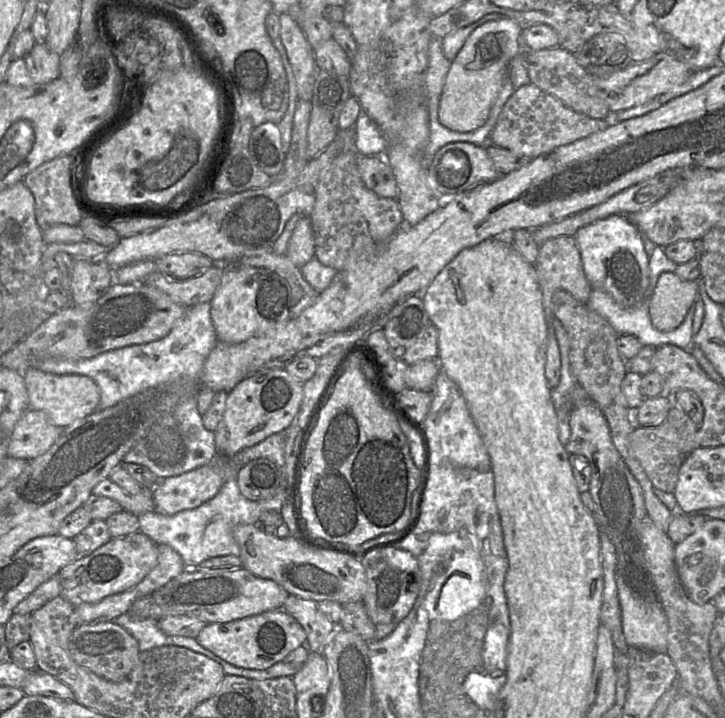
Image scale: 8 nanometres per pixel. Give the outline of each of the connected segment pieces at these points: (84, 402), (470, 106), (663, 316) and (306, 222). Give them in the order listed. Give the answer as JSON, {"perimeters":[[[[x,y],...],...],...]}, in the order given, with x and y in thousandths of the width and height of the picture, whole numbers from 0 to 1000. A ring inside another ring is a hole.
{"perimeters":[[[[37,513],[30,521],[37,542],[40,568],[61,574],[84,597],[135,571],[138,542],[132,532],[121,524],[74,522],[50,513]]],[[[692,24],[661,36],[644,53],[622,86],[607,134],[604,163],[612,177],[644,185],[669,173],[706,84],[720,71],[720,43],[709,28]]],[[[930,379],[912,380],[894,419],[901,455],[910,462],[935,457],[963,415],[964,396],[960,390],[942,390]]],[[[428,301],[410,311],[399,334],[394,357],[412,373],[434,358],[434,334]]]]}

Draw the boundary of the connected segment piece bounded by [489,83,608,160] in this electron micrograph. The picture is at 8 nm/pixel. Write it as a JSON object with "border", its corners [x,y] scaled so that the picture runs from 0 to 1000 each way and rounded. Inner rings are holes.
{"border":[[[734,116],[719,120],[703,134],[676,188],[677,202],[699,208],[732,223],[839,177],[836,166],[817,166],[778,146]]]}

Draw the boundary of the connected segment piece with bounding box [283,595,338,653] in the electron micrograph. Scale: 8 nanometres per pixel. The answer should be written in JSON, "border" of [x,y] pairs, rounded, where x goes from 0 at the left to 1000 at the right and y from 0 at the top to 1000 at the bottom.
{"border":[[[399,829],[390,850],[408,862],[421,877],[422,897],[428,908],[443,909],[447,897],[466,873],[441,851],[437,838],[432,836]]]}

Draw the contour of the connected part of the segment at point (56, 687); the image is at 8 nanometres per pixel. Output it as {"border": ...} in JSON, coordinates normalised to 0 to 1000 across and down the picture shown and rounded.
{"border":[[[52,932],[43,933],[29,960],[34,968],[55,968],[88,976],[102,976],[99,961],[87,950]]]}

